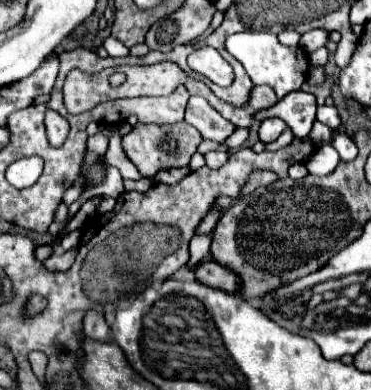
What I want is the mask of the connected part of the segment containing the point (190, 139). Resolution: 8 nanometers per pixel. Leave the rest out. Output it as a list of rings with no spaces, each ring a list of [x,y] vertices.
[[[137,123],[133,127],[133,131],[123,137],[123,151],[145,177],[153,177],[161,169],[189,165],[189,159],[197,151],[199,143],[201,143],[199,131],[195,131],[195,127],[191,127],[187,123],[177,123],[173,127]]]

